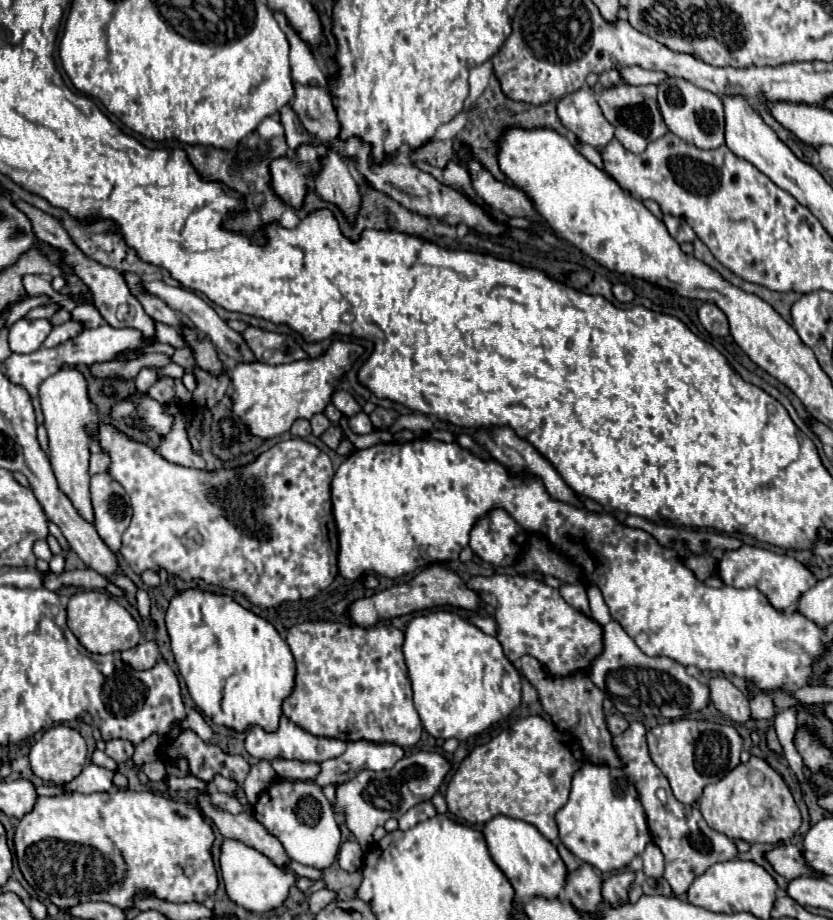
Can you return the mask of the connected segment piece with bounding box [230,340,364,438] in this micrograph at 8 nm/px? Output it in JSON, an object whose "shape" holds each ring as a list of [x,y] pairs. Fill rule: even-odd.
{"shape":[[[334,340],[330,350],[318,360],[300,360],[290,364],[270,366],[264,362],[248,362],[238,364],[232,372],[232,416],[246,426],[248,434],[258,438],[274,438],[282,436],[290,430],[290,426],[298,418],[312,418],[322,412],[330,402],[332,380],[340,378],[346,370],[350,370],[354,358],[358,358],[364,350],[352,342]]]}

